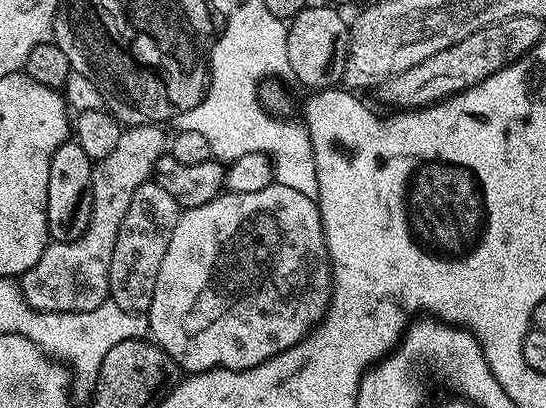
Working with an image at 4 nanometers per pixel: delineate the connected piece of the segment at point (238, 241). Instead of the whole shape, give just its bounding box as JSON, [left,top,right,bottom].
[148,183,334,374]

